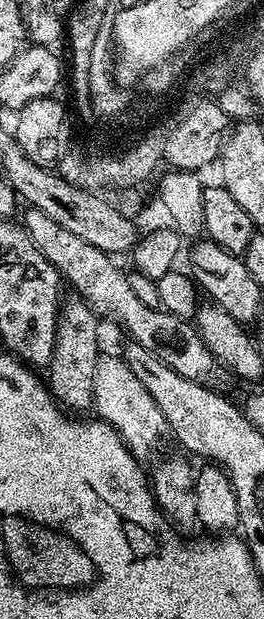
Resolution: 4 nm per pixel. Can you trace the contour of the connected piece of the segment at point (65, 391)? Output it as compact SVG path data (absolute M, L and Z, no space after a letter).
M74 300L68 306L66 303L58 313L54 354L49 363L49 389L56 400L72 411L90 411L93 406L94 370L101 366L101 362L95 359L99 354L99 338L95 335L95 326L96 316L83 301Z

